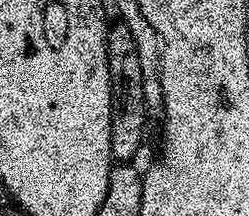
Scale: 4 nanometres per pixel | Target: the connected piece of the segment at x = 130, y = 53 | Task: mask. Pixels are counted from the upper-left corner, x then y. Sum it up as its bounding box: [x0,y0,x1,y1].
[107,22,145,161]

